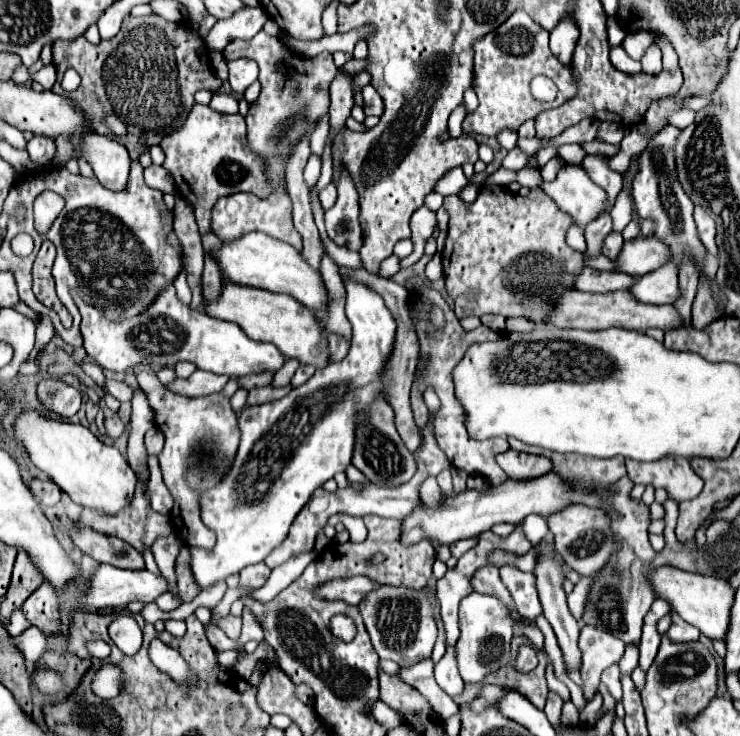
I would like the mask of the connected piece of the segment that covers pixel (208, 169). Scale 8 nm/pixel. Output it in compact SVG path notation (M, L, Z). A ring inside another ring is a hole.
M194 105L182 129L166 135L160 145L166 153L164 167L172 173L178 185L188 189L180 193L194 207L200 235L212 231L212 207L216 205L216 199L240 191L258 197L272 193L272 183L268 183L268 175L264 175L264 163L260 163L248 147L246 127L238 127L238 115L218 113L206 105Z

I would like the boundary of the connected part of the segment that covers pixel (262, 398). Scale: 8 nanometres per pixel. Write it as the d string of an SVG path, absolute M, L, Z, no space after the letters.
M270 385L260 387L260 389L252 389L248 395L248 405L262 405L268 401L276 401L280 397L284 397L286 393L290 393L290 387L282 387L282 389L274 389Z

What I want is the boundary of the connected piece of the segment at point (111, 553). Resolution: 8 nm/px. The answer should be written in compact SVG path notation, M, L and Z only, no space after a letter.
M74 523L70 539L82 553L98 563L108 563L118 569L144 569L142 553L118 537L100 535L90 527L78 527L78 523Z

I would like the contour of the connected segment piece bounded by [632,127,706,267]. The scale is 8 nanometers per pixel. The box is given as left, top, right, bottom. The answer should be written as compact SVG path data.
M666 127L658 135L652 137L652 141L648 143L648 147L644 149L644 153L640 157L640 171L634 177L632 195L634 195L634 207L636 207L638 217L642 217L642 219L650 217L658 223L656 235L672 247L674 263L680 265L682 253L688 251L688 253L694 255L694 259L700 267L700 261L702 261L706 249L698 239L696 225L694 225L694 219L692 219L694 205L688 199L688 195L684 193L684 189L680 187L680 183L676 179L676 167L674 167L674 151L672 149L674 149L678 135L680 135L680 129Z

